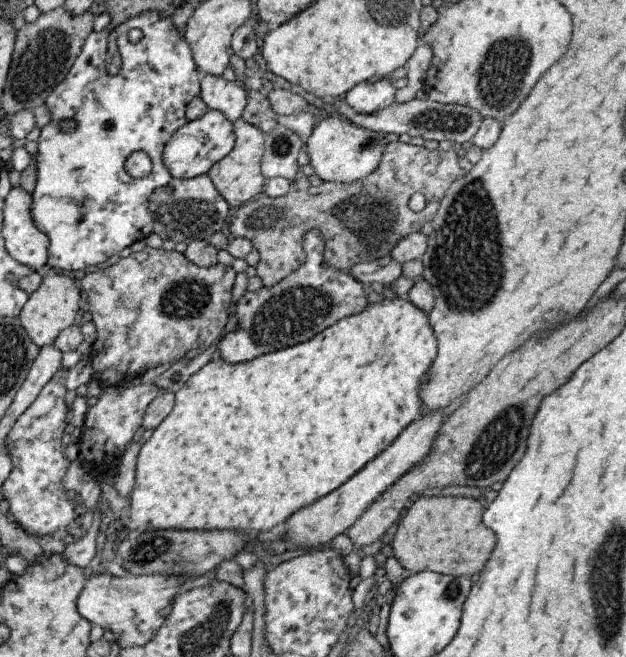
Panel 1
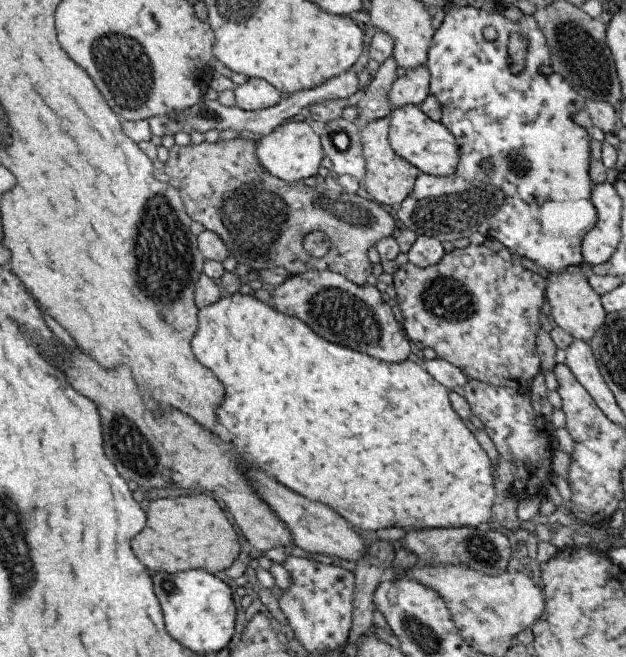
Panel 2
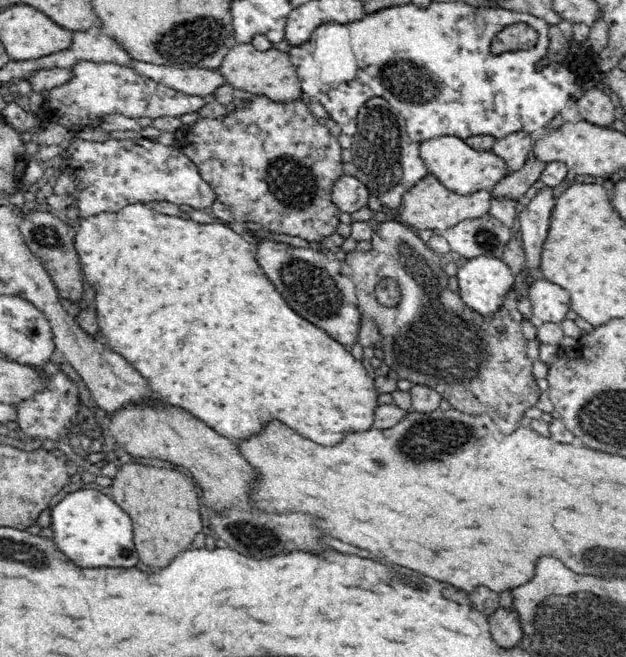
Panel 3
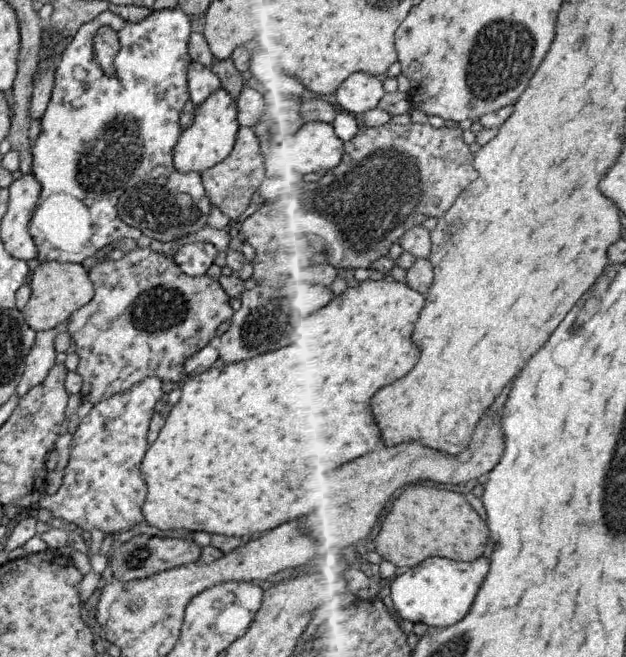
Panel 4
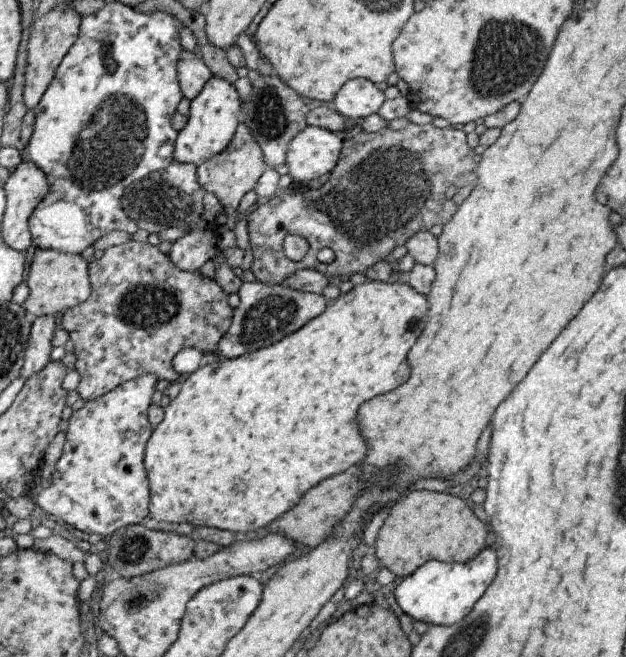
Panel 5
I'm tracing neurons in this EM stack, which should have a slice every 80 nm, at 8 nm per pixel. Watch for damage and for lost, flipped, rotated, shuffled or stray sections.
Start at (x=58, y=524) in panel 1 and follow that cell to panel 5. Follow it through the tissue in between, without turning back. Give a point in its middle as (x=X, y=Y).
(x=9, y=452)

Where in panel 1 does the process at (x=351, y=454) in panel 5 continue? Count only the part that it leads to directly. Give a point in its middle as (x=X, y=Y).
(x=247, y=444)

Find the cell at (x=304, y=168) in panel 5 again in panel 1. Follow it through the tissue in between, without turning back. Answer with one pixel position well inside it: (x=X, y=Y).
(x=338, y=152)

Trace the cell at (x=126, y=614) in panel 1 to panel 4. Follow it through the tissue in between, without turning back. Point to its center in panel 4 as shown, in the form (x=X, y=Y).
(x=158, y=602)

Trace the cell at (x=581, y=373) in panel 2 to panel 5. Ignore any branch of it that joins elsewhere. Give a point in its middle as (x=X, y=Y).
(x=37, y=354)

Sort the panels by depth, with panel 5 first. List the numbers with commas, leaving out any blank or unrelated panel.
5, 4, 3, 2, 1

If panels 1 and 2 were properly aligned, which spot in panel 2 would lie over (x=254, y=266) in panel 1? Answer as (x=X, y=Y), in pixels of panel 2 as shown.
(x=371, y=266)

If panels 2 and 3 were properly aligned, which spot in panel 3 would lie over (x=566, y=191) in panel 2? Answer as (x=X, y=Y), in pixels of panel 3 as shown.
(x=361, y=44)

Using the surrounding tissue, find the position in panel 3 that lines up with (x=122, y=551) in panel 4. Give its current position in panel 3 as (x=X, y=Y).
(x=45, y=217)

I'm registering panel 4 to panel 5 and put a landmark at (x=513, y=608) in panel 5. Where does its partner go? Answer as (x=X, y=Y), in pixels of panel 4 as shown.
(x=512, y=603)

